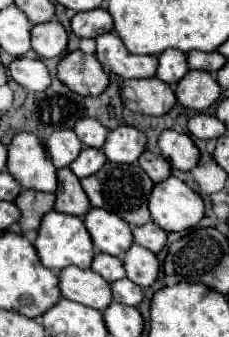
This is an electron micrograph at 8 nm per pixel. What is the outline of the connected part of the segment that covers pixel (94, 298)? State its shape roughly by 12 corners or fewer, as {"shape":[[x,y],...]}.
{"shape":[[93,270],[59,272],[63,298],[101,312],[113,302]]}

